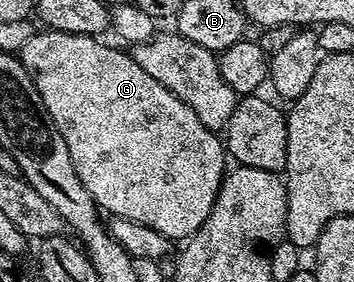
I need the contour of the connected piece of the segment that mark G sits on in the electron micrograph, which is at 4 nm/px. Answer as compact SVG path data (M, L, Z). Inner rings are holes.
M40 29L37 30L34 37L30 37L30 41L26 41L26 45L22 45L18 58L20 64L26 69L26 73L31 77L38 97L42 97L42 105L46 109L46 113L50 113L58 133L62 133L62 141L66 141L66 149L70 149L70 161L74 161L74 169L78 173L78 177L82 177L82 185L86 185L86 193L90 193L90 197L96 202L96 206L100 208L101 212L108 214L109 211L109 216L117 219L129 219L135 223L146 225L150 229L162 233L170 241L187 240L195 235L197 229L210 217L216 195L220 192L220 184L224 182L226 174L225 144L217 132L208 130L202 125L202 121L198 121L198 117L194 113L194 109L190 109L190 105L183 103L173 91L166 89L161 83L154 81L154 77L150 77L150 73L146 73L146 69L142 69L142 65L133 61L127 50L119 51L116 47L107 47L106 44L100 42L104 41L90 35L75 35L74 33Z

